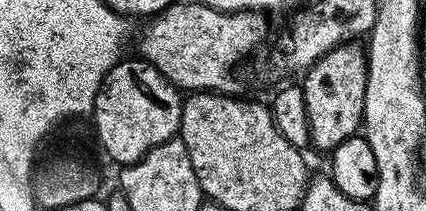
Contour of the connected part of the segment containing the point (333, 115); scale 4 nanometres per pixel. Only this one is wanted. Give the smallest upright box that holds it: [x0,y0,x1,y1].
[303,43,367,154]

